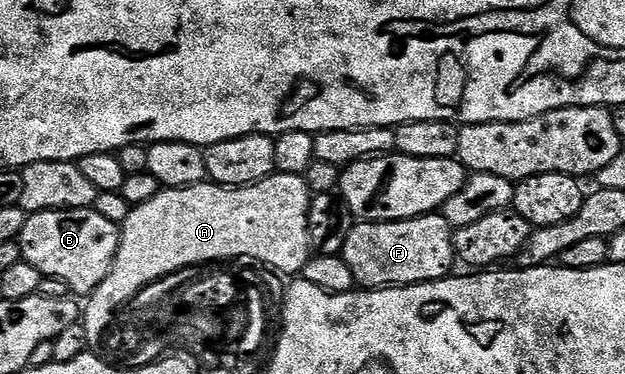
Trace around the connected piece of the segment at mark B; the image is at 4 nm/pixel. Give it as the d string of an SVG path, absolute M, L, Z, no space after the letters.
M96 208L30 213L19 238L21 256L41 272L42 278L62 281L74 294L92 295L113 270L121 247L121 231L122 226L103 219Z

